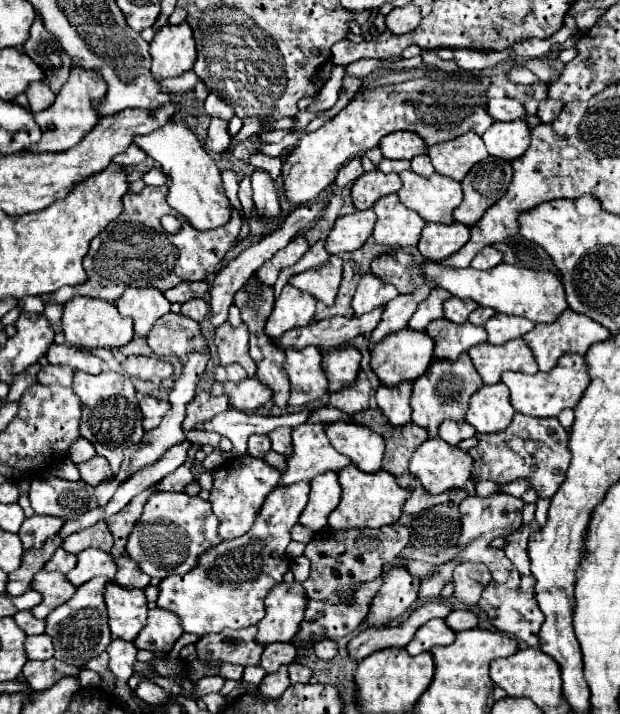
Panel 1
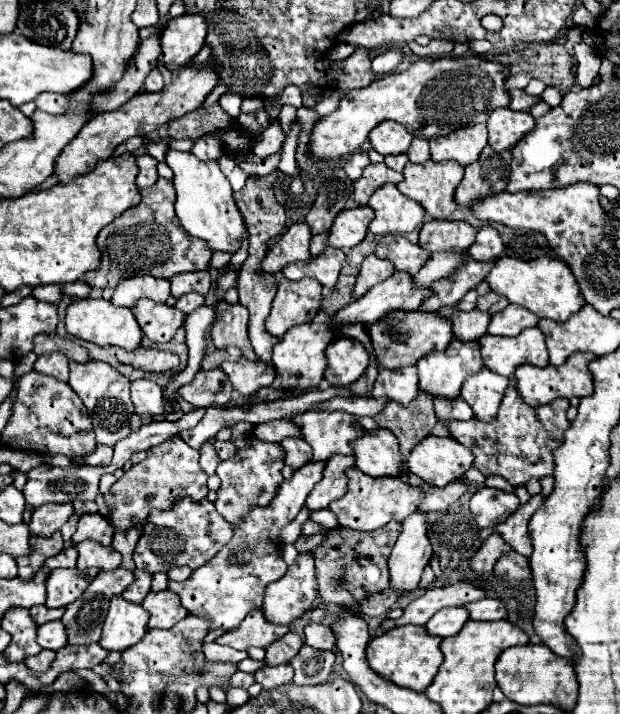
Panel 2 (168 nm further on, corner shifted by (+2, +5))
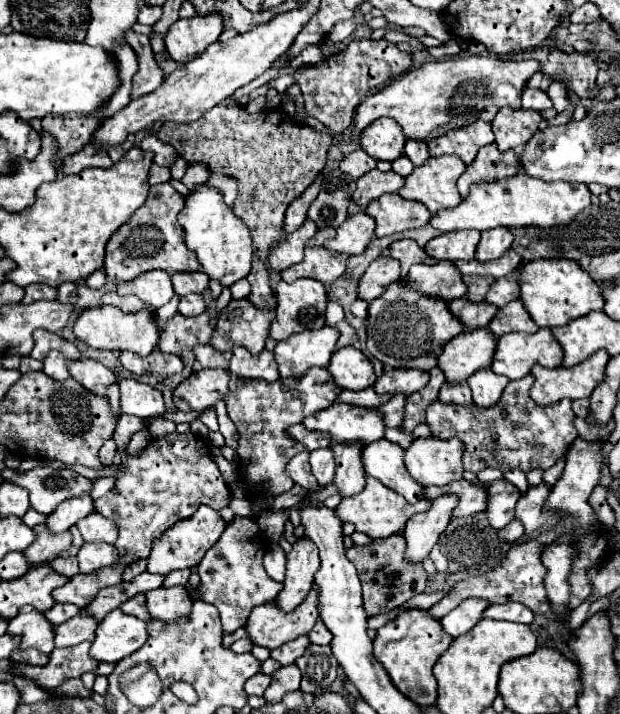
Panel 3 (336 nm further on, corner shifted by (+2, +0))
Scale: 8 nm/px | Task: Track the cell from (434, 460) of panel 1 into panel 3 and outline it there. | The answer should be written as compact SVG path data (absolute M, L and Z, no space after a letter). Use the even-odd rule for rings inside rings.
M413 439L405 451L405 465L421 487L443 487L463 479L463 453L465 445L457 439Z

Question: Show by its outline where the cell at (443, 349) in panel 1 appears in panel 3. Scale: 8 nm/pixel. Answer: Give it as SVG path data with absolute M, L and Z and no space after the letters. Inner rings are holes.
M455 299L449 303L449 311L465 325L465 329L483 329L495 317L497 307L489 303L469 303L467 299Z

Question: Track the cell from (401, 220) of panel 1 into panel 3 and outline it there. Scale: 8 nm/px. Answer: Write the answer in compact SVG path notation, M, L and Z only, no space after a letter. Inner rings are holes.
M397 193L373 199L367 205L365 213L375 219L377 237L387 237L405 229L417 229L427 225L431 219L431 213L429 209L425 209L425 205L421 205L419 201L407 201Z

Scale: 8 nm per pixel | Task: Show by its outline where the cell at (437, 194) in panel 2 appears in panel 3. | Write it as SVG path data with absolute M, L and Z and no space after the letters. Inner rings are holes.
M443 155L443 157L431 157L423 167L415 167L411 175L405 177L405 185L397 191L403 199L421 201L431 215L437 215L441 209L453 209L461 203L459 191L457 191L457 179L465 171L465 163L459 157Z

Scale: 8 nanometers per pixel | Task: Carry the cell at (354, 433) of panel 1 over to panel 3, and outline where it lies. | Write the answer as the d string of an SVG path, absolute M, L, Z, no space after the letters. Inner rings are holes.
M387 439L373 441L373 445L365 445L361 451L361 461L365 467L365 473L369 477L379 479L385 487L397 491L403 495L409 503L419 501L421 495L421 485L417 485L403 463L405 449L397 443L391 443Z

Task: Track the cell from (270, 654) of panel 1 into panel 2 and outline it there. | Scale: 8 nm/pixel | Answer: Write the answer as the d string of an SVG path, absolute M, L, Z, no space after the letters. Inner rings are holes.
M289 632L285 634L283 638L275 640L269 648L267 648L267 656L265 656L265 662L269 666L277 666L277 664L285 664L285 662L291 662L291 658L299 652L299 648L303 646L303 638L295 632Z

